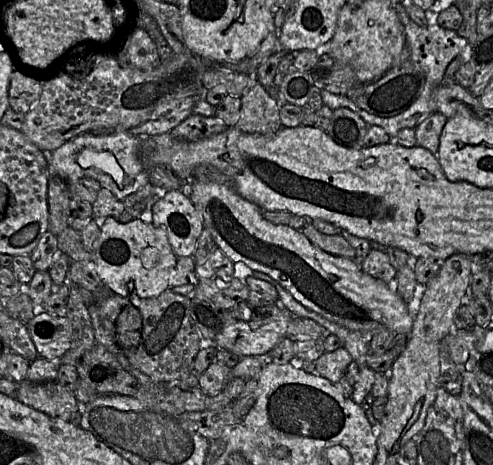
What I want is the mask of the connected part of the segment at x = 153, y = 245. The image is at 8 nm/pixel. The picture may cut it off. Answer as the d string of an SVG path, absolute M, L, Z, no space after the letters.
M114 217L101 220L101 232L94 244L92 260L104 285L116 295L128 298L131 293L147 299L170 289L170 278L178 257L169 243L166 230L140 218L120 223Z

